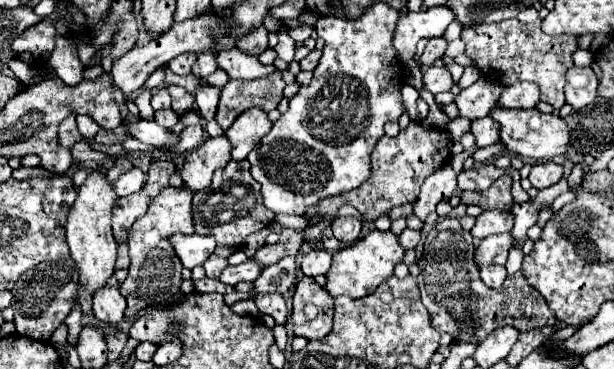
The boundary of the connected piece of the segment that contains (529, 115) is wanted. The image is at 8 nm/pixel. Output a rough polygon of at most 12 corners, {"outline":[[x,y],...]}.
{"outline":[[491,110],[511,154],[553,160],[569,146],[561,116]]}

